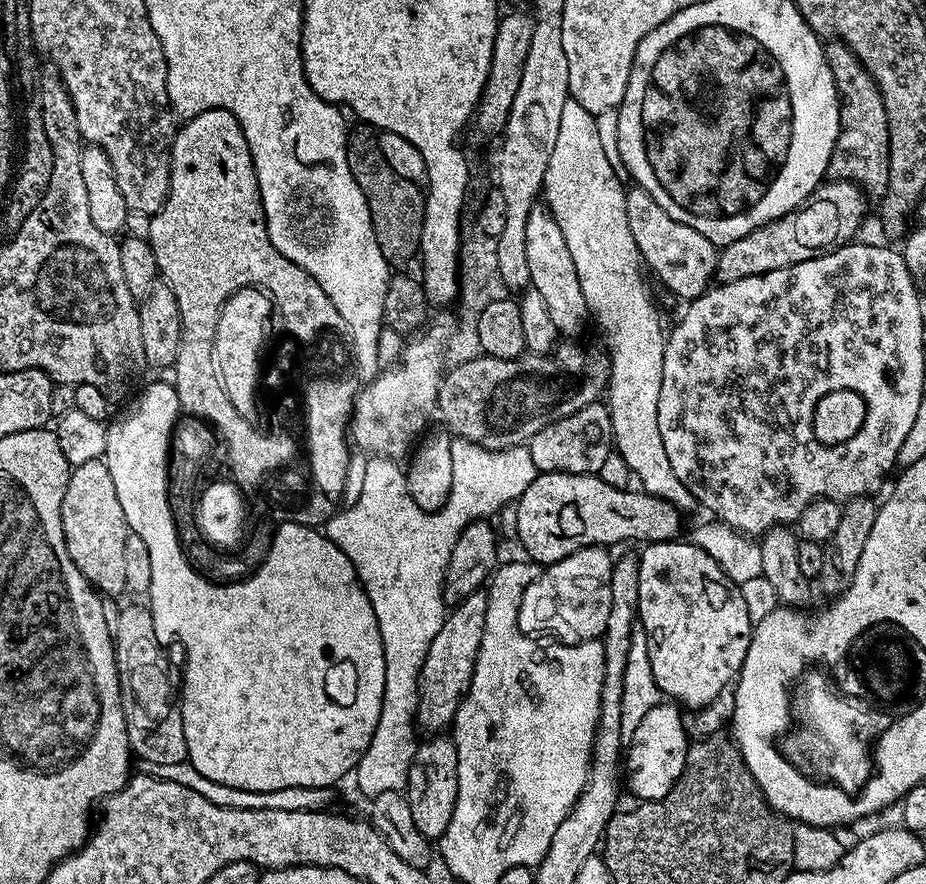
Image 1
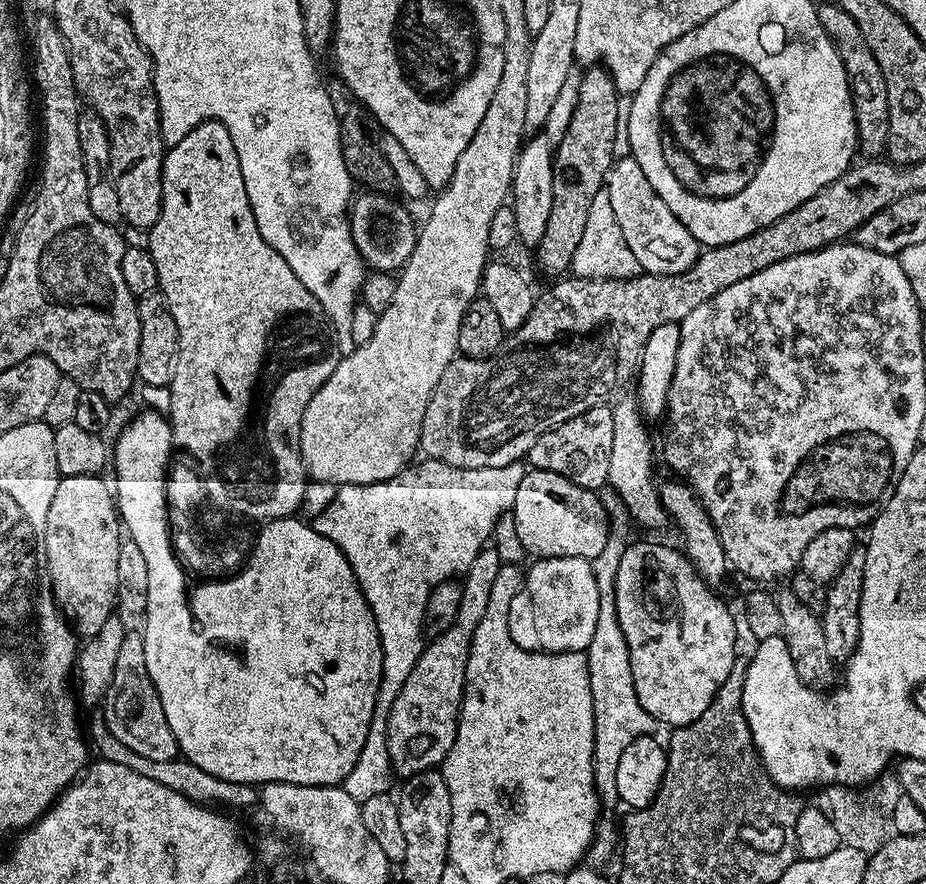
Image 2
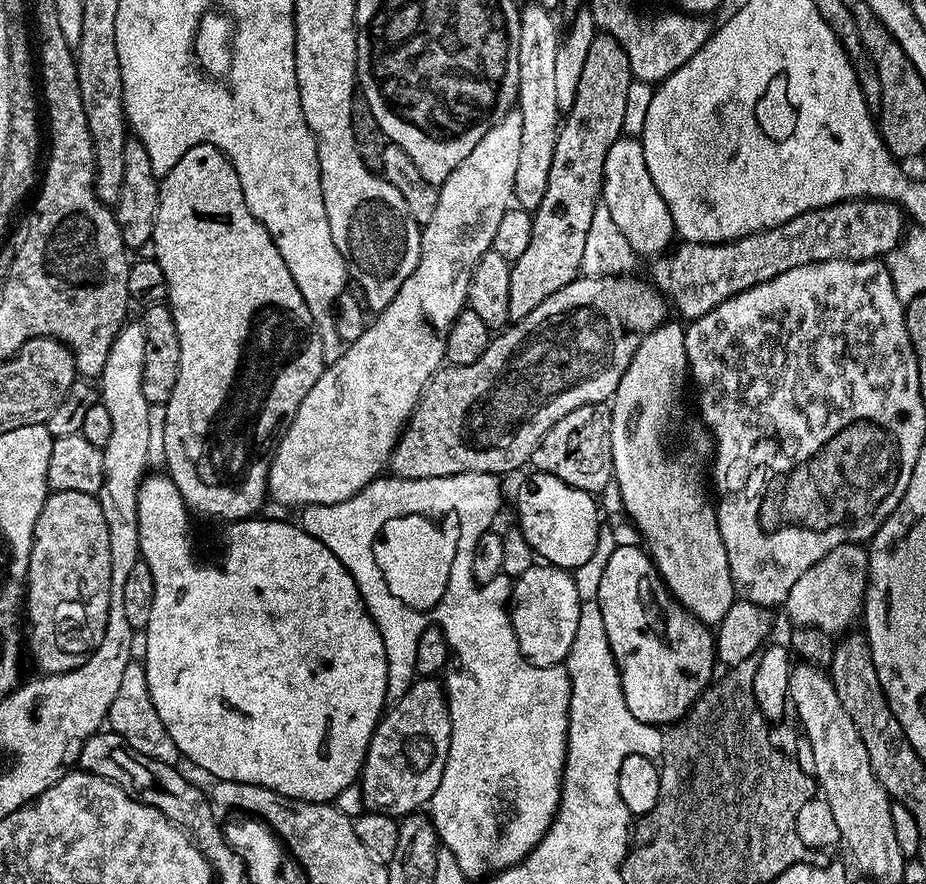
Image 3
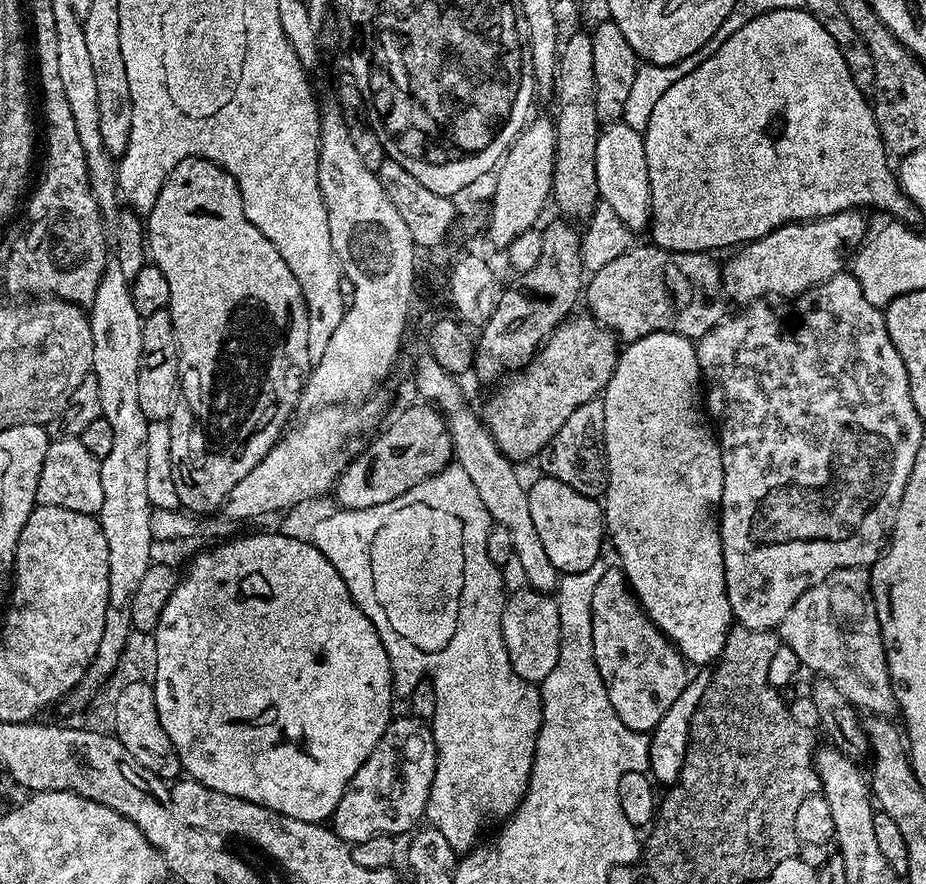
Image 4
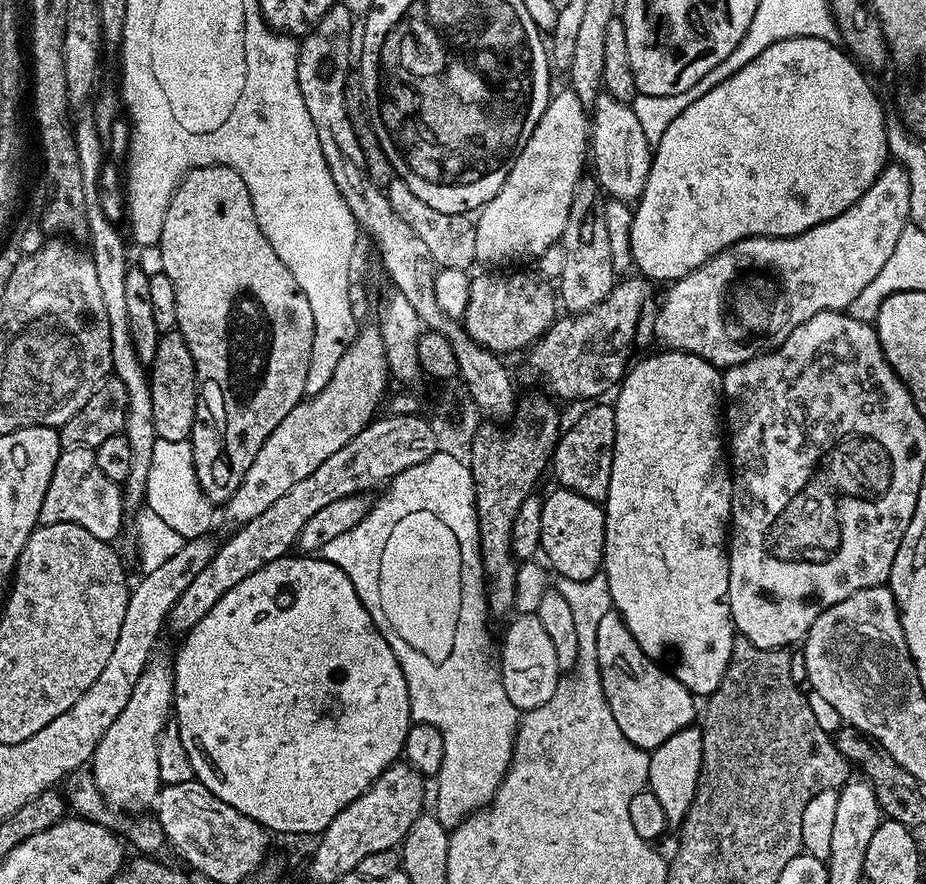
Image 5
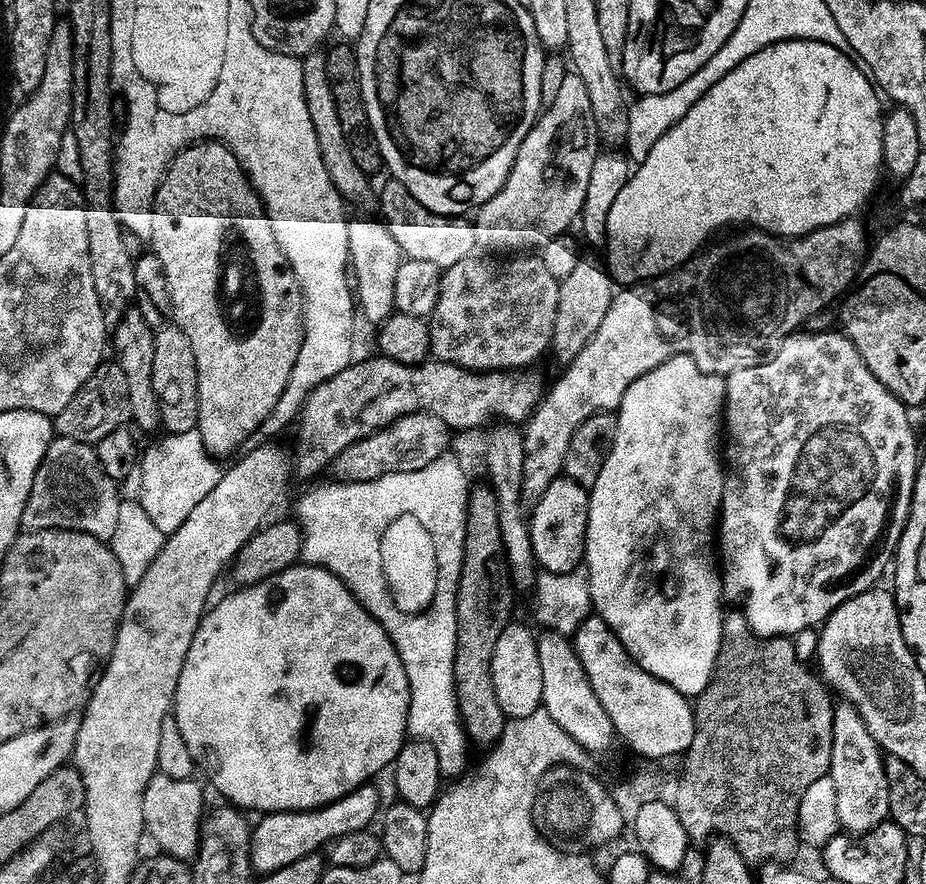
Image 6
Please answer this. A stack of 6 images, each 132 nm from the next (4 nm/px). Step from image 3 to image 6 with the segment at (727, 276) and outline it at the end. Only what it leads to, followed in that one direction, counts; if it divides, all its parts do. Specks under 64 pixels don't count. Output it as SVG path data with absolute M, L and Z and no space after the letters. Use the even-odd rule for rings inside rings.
M379 354L373 356L373 360L357 359L347 364L334 378L312 389L306 398L295 425L295 475L296 472L300 476L318 475L348 446L389 427L400 416L415 412L437 415L450 430L483 429L493 419L492 415L523 425L546 391L546 380L544 384L543 374L532 372L536 370L471 372L469 368L435 358L423 364L403 364Z

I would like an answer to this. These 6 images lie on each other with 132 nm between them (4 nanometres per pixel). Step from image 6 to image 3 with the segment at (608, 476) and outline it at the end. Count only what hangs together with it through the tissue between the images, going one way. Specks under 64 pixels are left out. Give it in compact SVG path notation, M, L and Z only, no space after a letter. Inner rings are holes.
M665 322L659 324L652 333L642 342L642 346L638 346L638 350L634 354L634 358L630 362L630 366L626 370L626 374L622 374L622 382L618 382L618 390L610 401L612 411L612 425L609 426L610 442L612 443L612 458L615 487L620 487L620 500L624 503L624 508L628 511L630 519L636 523L638 531L644 535L643 543L646 545L646 551L655 562L656 568L660 571L660 576L664 580L668 591L675 596L676 601L683 607L688 609L692 615L696 616L702 623L709 626L716 626L722 620L726 612L730 610L730 606L738 599L736 587L732 584L732 575L730 574L730 566L726 558L726 546L722 542L722 534L718 530L718 518L713 501L710 499L710 488L704 485L704 463L711 461L714 456L714 445L712 437L703 423L684 424L679 428L676 425L676 419L680 416L680 399L684 396L684 384L686 388L686 377L689 375L688 359L686 358L686 342L684 341L684 328L681 325L672 324L673 322Z

